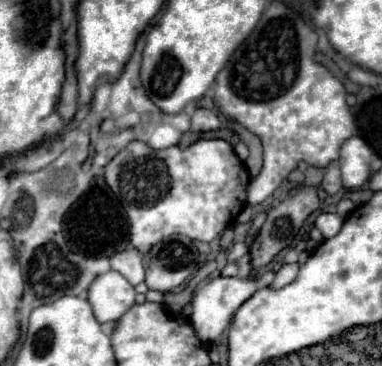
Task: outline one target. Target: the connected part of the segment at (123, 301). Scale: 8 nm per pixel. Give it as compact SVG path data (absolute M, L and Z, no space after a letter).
M118 271L96 277L88 291L88 301L100 323L118 321L134 305L134 297L134 287Z

